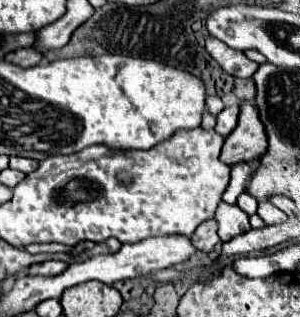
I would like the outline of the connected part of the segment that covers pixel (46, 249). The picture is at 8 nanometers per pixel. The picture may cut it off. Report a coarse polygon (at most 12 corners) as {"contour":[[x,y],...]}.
{"contour":[[60,243],[26,245],[31,254],[68,253],[73,247]]}

